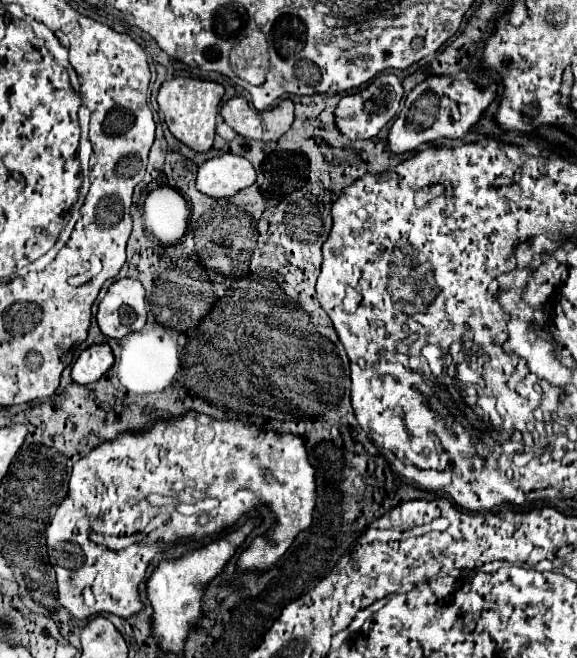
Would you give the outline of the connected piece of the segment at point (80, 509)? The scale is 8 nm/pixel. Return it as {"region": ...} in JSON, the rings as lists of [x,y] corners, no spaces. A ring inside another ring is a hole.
{"region":[[[186,413],[170,421],[158,421],[144,433],[126,431],[118,435],[118,439],[98,445],[74,465],[70,481],[68,481],[68,495],[64,497],[56,515],[52,517],[50,525],[44,531],[46,547],[48,547],[48,561],[52,569],[56,571],[58,601],[78,619],[88,619],[90,615],[102,615],[102,613],[114,613],[126,619],[144,607],[138,599],[138,585],[146,579],[148,561],[152,561],[160,553],[160,541],[174,541],[178,537],[190,537],[190,535],[204,537],[204,535],[216,533],[224,525],[232,525],[232,521],[238,521],[244,513],[254,511],[254,507],[260,503],[268,503],[272,511],[280,515],[278,525],[272,531],[268,531],[264,537],[256,537],[252,541],[252,545],[238,559],[238,571],[250,571],[250,569],[268,571],[288,551],[298,531],[302,531],[304,527],[312,523],[314,499],[316,499],[314,469],[312,465],[308,465],[308,455],[306,455],[302,437],[296,437],[296,435],[278,437],[272,431],[258,431],[256,427],[242,425],[240,421],[216,421],[198,413]],[[194,479],[198,479],[198,483],[204,483],[206,497],[220,501],[218,509],[208,511],[204,515],[168,519],[160,529],[150,533],[150,539],[154,541],[152,547],[132,545],[116,553],[88,541],[90,531],[100,533],[102,537],[110,537],[116,533],[118,535],[142,533],[150,517],[154,517],[154,511],[148,503],[148,495],[150,493],[170,495],[172,485],[176,481],[194,481]]]}

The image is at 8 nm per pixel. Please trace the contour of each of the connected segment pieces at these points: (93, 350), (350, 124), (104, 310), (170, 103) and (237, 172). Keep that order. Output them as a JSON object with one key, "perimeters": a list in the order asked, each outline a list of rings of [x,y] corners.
{"perimeters":[[[[106,343],[92,345],[86,351],[80,353],[76,363],[72,365],[72,381],[78,385],[90,385],[96,383],[114,363],[112,349]]],[[[384,73],[384,75],[378,75],[368,87],[364,89],[358,89],[356,93],[348,95],[348,97],[342,97],[336,111],[334,111],[334,121],[336,121],[336,127],[338,131],[348,137],[348,139],[372,139],[380,133],[380,129],[390,121],[394,119],[394,115],[400,111],[400,101],[402,101],[402,85],[400,85],[400,79],[396,75],[390,75],[390,73]]],[[[118,279],[98,305],[96,321],[102,335],[122,339],[146,325],[146,293],[136,279]]],[[[174,77],[170,81],[164,81],[158,91],[158,107],[164,113],[164,121],[170,129],[170,133],[188,145],[192,151],[206,153],[212,149],[214,135],[216,135],[216,115],[218,105],[222,101],[224,87],[220,83],[212,81],[200,81],[200,79],[186,79],[186,77]]],[[[224,153],[198,167],[196,189],[214,199],[228,199],[254,181],[256,171],[248,159]]]]}

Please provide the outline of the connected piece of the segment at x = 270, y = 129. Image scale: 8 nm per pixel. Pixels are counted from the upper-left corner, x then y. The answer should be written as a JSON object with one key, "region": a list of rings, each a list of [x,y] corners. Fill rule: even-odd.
{"region":[[[234,97],[222,105],[220,115],[240,137],[278,141],[294,121],[294,103],[284,99],[274,109],[256,111],[244,97]]]}

